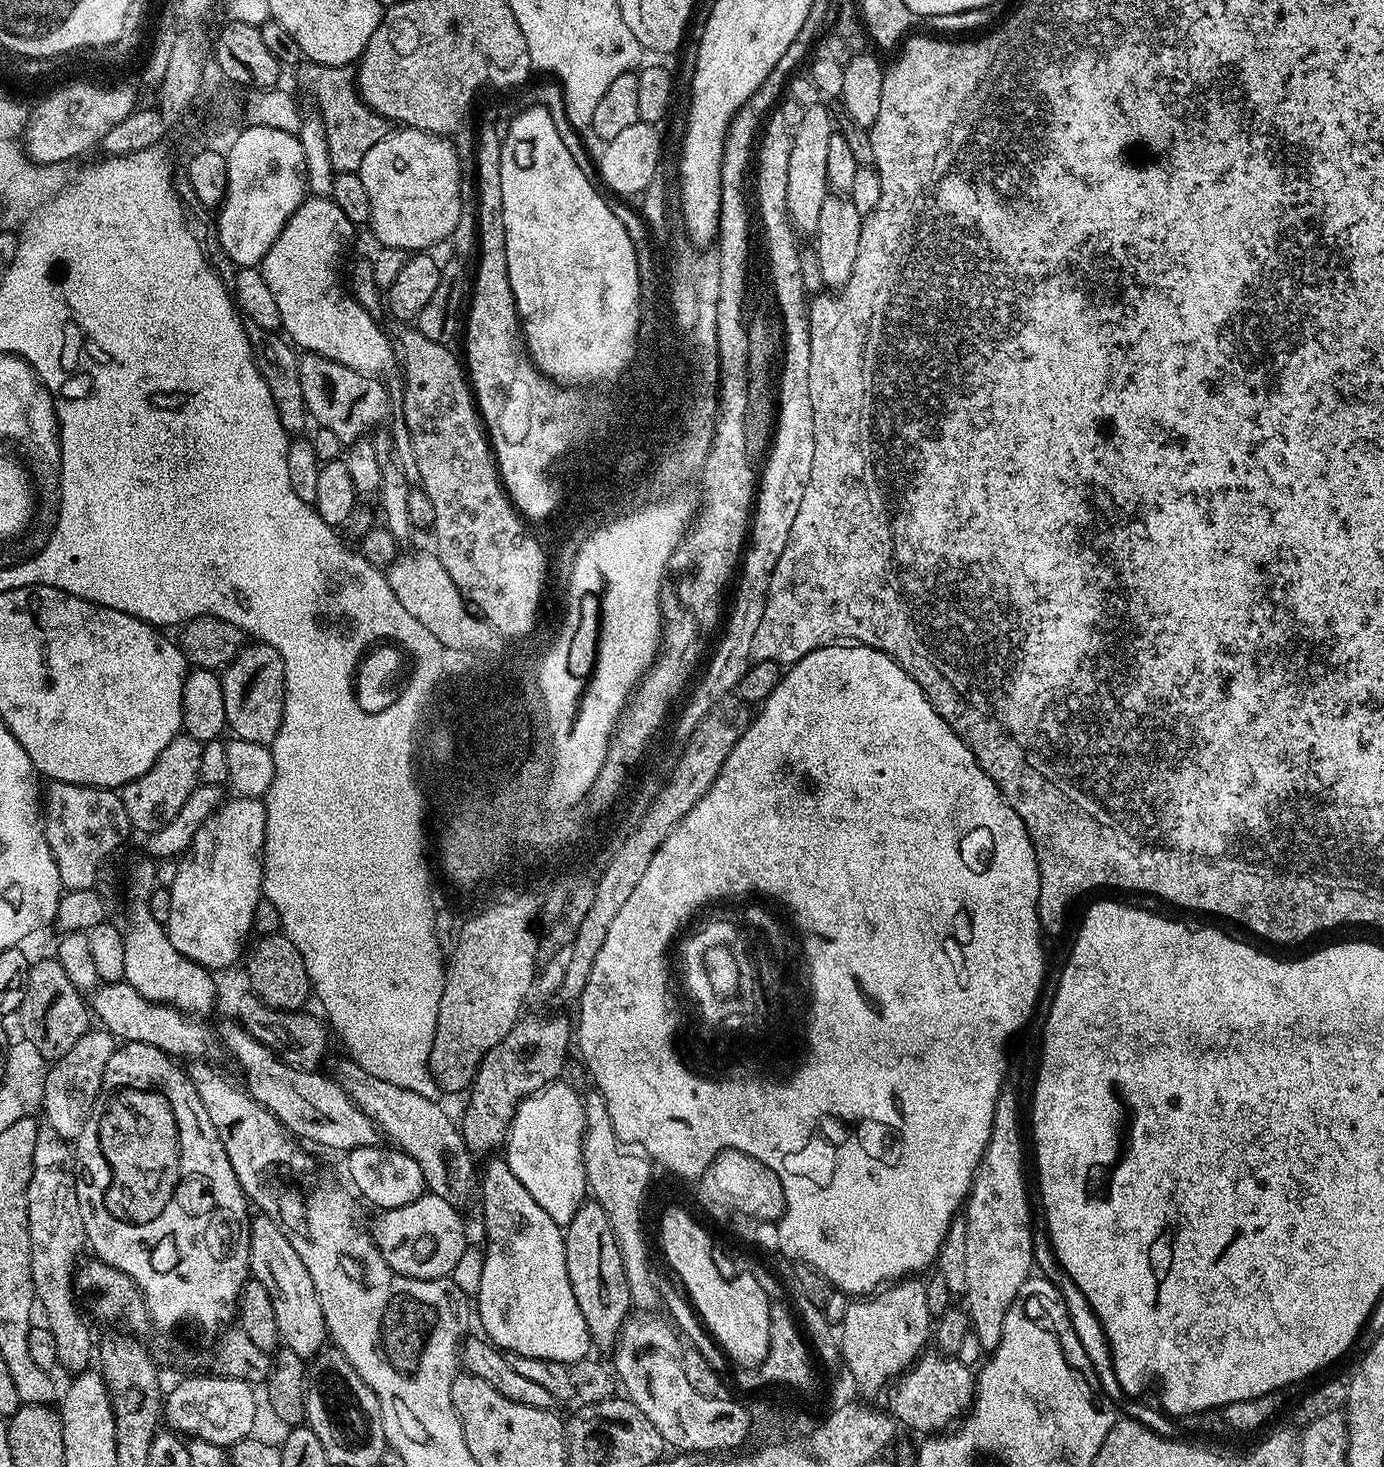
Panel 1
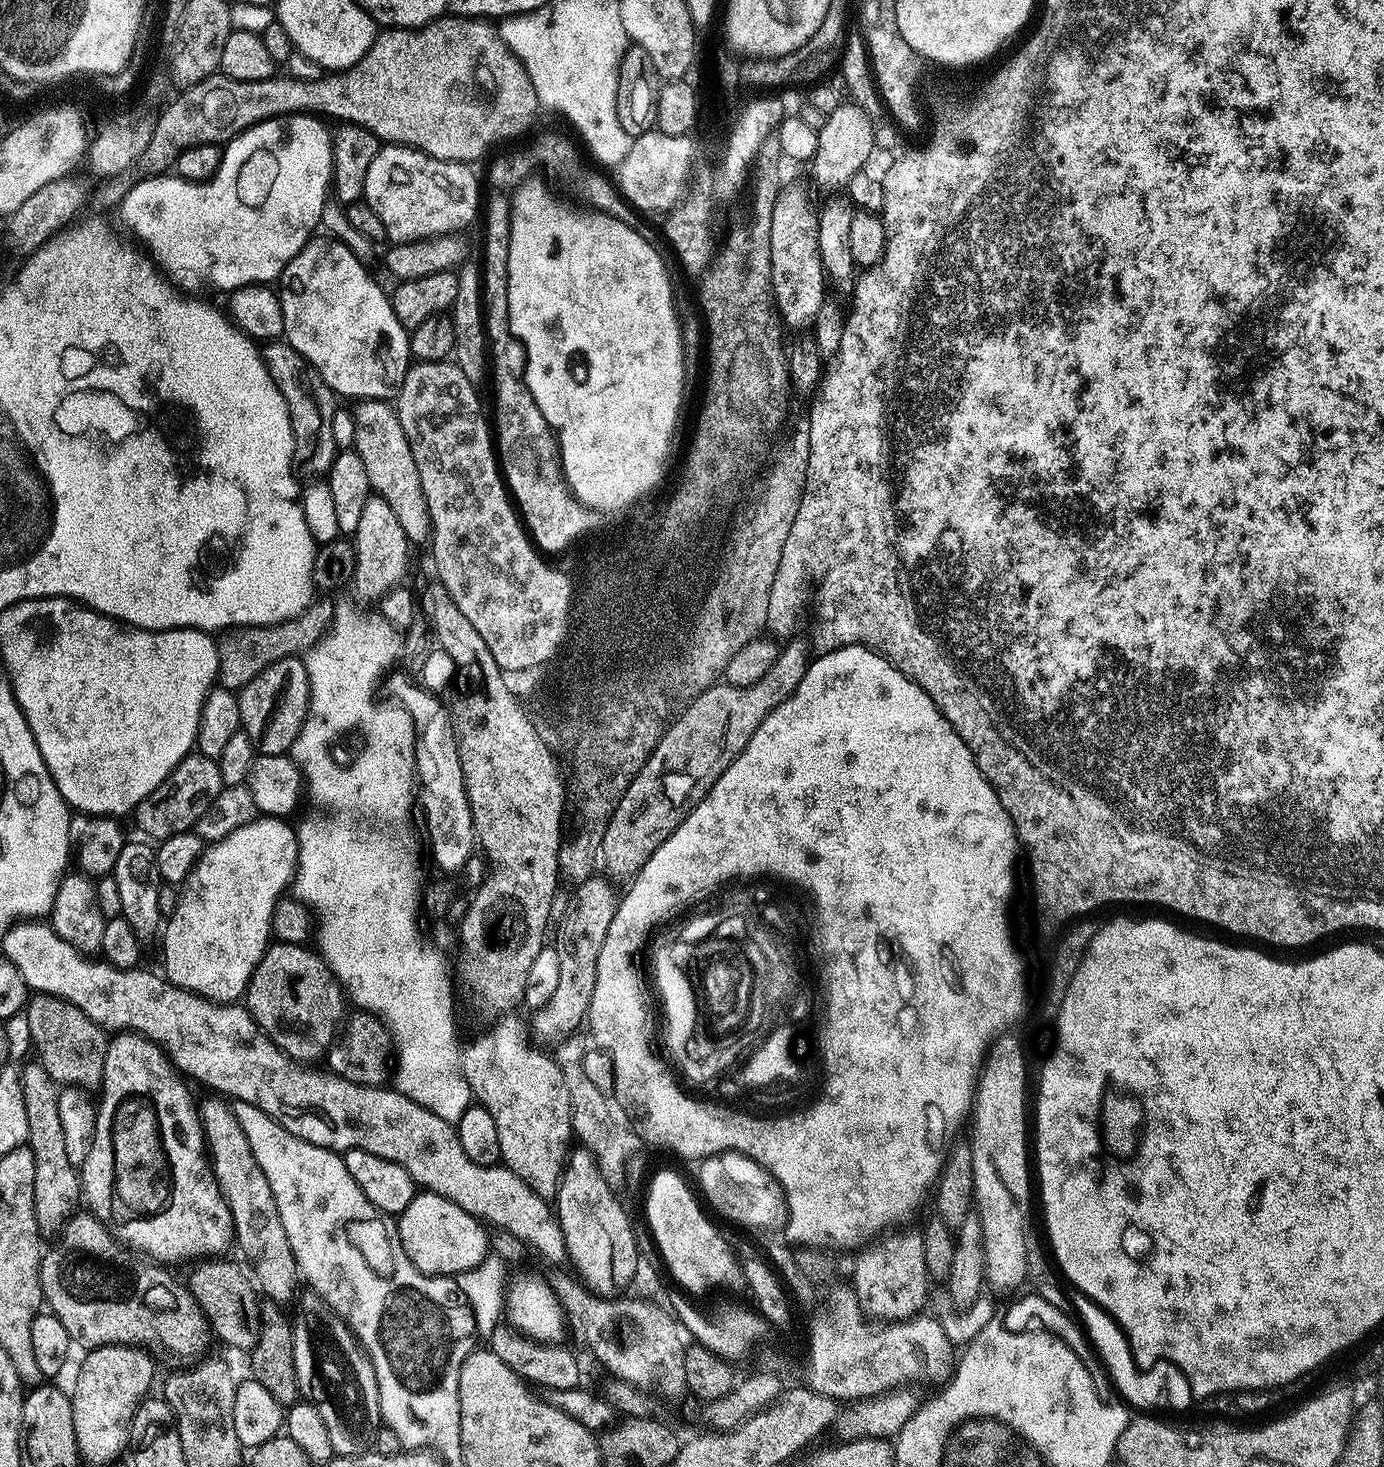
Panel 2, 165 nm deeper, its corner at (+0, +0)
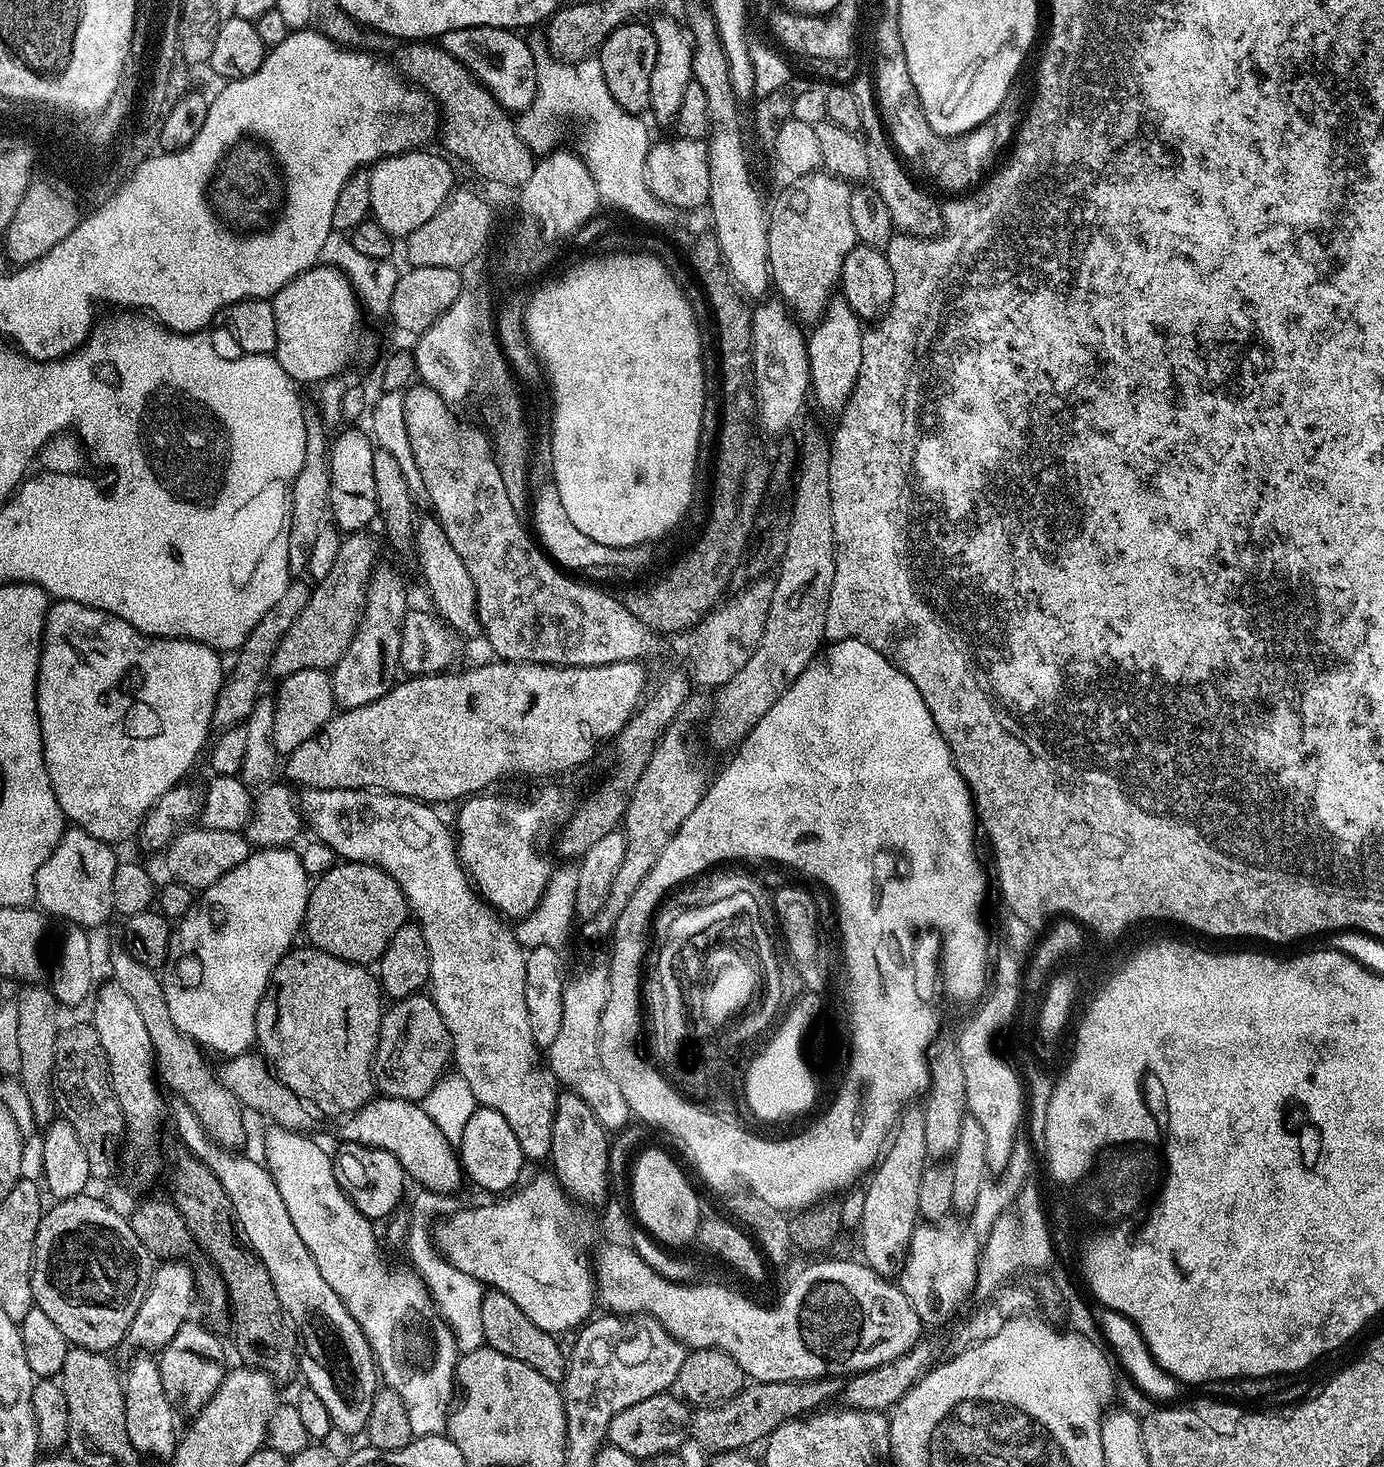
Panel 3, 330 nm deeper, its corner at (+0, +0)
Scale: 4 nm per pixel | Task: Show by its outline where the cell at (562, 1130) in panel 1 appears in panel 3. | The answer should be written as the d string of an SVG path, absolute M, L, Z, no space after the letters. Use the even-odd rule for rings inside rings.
M305 788L299 793L298 807L307 827L309 824L316 831L315 839L319 843L328 845L337 857L348 862L375 864L383 872L390 874L394 878L394 882L398 882L398 886L404 892L404 897L408 899L408 906L415 923L419 924L426 934L426 946L430 950L430 974L428 975L430 995L446 1022L448 1032L452 1035L452 1055L454 1057L455 1071L462 1078L466 1078L470 1090L474 1090L477 1105L490 1110L498 1110L498 1114L502 1114L502 1118L506 1118L506 1122L510 1122L510 1130L514 1130L514 1138L518 1138L518 1146L522 1146L525 1161L547 1161L552 1154L552 1131L554 1130L558 1081L552 1075L552 1069L542 1059L541 1049L536 1047L534 1034L531 1033L531 1022L526 1006L526 952L519 941L516 940L515 931L487 903L478 899L477 893L470 883L470 877L465 872L463 864L460 863L453 833L449 829L448 832L444 829L444 824L440 821L439 814L436 813L437 809L422 800L410 796L395 796L392 792L382 792L374 788Z

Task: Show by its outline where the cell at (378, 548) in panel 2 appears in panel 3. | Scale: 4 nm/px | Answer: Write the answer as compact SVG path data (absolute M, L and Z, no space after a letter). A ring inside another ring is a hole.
M392 568L375 569L368 582L368 599L364 601L364 616L358 630L342 658L331 669L330 675L337 705L351 710L380 700L397 683L400 668L400 647L404 614L409 611L406 584Z

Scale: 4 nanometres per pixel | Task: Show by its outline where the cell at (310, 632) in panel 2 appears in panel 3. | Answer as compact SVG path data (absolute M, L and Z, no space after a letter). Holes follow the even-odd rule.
M348 534L341 539L334 570L330 570L330 574L326 574L326 578L315 585L306 610L298 614L274 654L270 669L273 677L283 678L298 670L331 670L336 667L342 654L346 654L364 616L368 582L377 564L376 544L368 534Z

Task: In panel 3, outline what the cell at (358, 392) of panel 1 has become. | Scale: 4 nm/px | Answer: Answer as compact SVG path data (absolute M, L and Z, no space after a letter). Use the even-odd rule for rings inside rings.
M431 515L419 517L414 528L414 548L420 559L420 572L428 593L432 595L431 607L438 613L439 619L461 637L481 635L480 618L476 615L476 587L470 578L470 572L458 558L458 550L450 546L446 530L442 530L439 520ZM429 516L429 517L428 517ZM437 608L437 609L436 609ZM440 611L440 612L439 612ZM464 635L464 636L463 636Z

